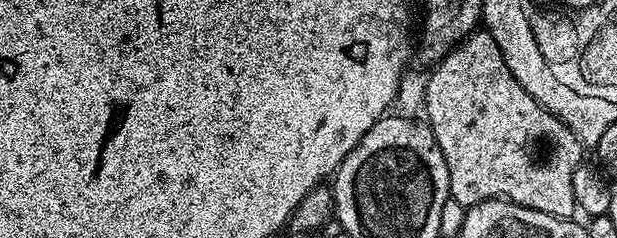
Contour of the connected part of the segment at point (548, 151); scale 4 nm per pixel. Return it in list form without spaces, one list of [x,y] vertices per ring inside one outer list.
[[[475,29],[467,39],[463,39],[457,47],[453,47],[439,63],[433,64],[434,71],[425,80],[426,101],[424,104],[425,118],[428,120],[432,133],[440,145],[440,153],[444,153],[444,161],[448,165],[448,181],[450,182],[450,197],[460,201],[464,208],[474,207],[477,203],[483,203],[486,199],[506,199],[509,203],[519,203],[522,207],[531,207],[540,213],[548,213],[557,219],[568,219],[575,214],[576,206],[572,191],[573,173],[583,162],[584,148],[582,142],[574,136],[572,129],[564,125],[550,110],[540,106],[532,96],[512,77],[512,69],[504,65],[504,57],[496,45],[496,41],[490,36],[489,31],[485,29]]]

